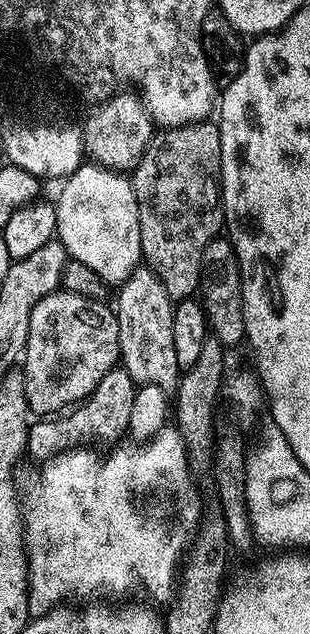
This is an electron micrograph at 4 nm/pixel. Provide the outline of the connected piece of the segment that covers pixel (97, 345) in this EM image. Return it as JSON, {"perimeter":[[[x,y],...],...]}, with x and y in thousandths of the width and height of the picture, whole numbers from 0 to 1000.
{"perimeter":[[[194,456],[168,465],[148,465],[106,487],[94,500],[87,550],[68,566],[81,587],[81,620],[87,639],[103,650],[126,655],[165,655],[174,648],[213,650],[268,634],[313,614],[326,595],[352,588],[387,571],[381,500],[374,492],[342,484],[319,472],[290,472],[255,459]]]}

